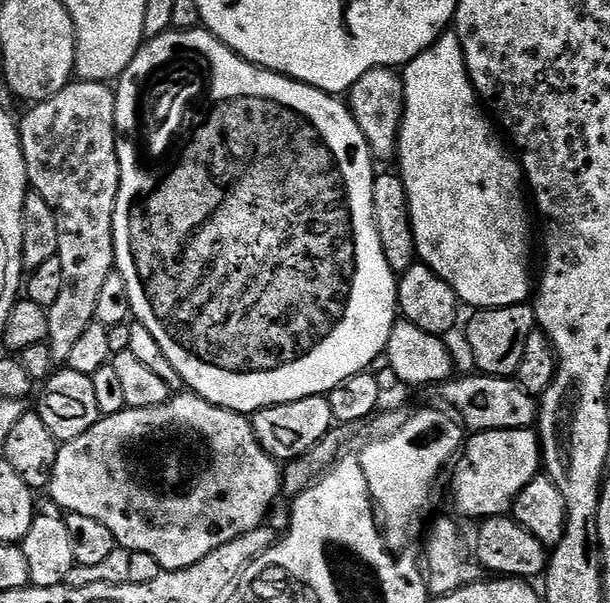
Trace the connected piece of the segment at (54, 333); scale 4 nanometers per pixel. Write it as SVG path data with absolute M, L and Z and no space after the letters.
M80 80L65 86L61 92L51 96L49 100L42 100L31 105L32 108L24 117L19 117L18 127L20 129L20 145L22 146L22 154L26 162L26 174L28 175L28 183L31 191L36 192L42 198L46 198L46 206L50 206L50 210L54 210L54 218L58 222L58 234L54 238L54 255L62 262L62 274L64 281L62 282L62 294L58 294L58 302L54 302L54 306L47 308L48 321L50 322L50 330L48 331L47 345L52 351L53 361L67 362L74 346L82 338L82 334L86 334L86 330L92 324L96 323L96 311L98 310L98 297L102 291L102 285L105 284L106 278L110 278L110 274L116 267L116 255L114 254L114 210L116 209L116 200L120 196L120 162L121 153L118 154L118 145L116 143L116 110L118 107L118 96L115 91L112 92L107 83L98 80Z

